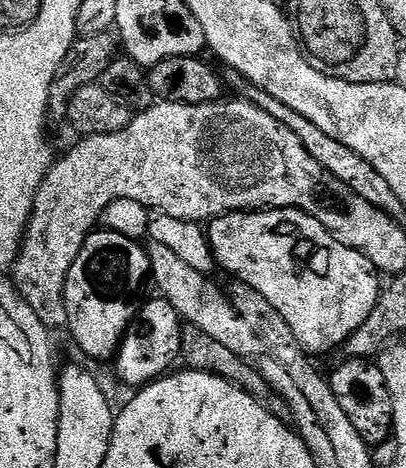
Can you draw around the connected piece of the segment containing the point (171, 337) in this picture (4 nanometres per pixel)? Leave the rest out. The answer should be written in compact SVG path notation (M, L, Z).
M148 301L140 306L139 319L134 320L121 338L121 345L115 354L117 373L121 376L122 383L133 385L132 387L144 387L149 382L166 376L174 368L173 360L176 362L181 356L182 318L177 316L169 301Z

